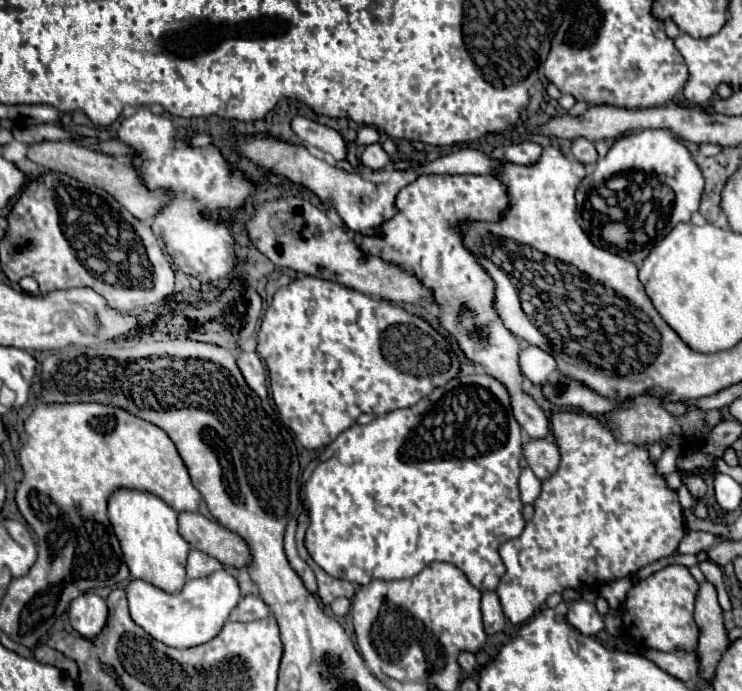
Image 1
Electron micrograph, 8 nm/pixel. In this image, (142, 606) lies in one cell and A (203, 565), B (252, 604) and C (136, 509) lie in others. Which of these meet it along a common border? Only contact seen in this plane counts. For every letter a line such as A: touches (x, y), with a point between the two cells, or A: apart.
A: touches (207, 574)
B: touches (234, 607)
C: touches (158, 586)

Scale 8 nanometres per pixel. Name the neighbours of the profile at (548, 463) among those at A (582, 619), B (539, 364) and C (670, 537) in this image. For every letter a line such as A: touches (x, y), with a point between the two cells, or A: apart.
A: apart
B: apart
C: touches (560, 458)

